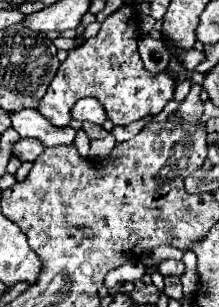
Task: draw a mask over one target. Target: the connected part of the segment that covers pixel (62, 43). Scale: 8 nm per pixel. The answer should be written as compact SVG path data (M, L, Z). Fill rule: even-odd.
M77 36L74 38L63 38L59 37L53 40L54 45L58 50L66 50L69 51L80 44L82 44L85 39L82 36Z

